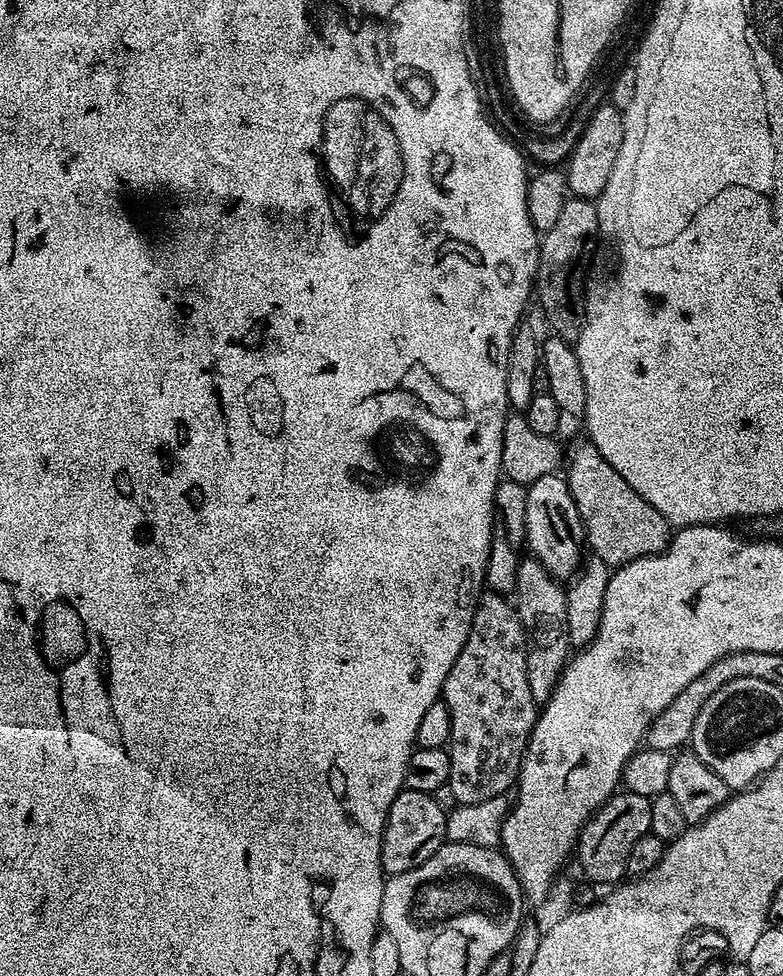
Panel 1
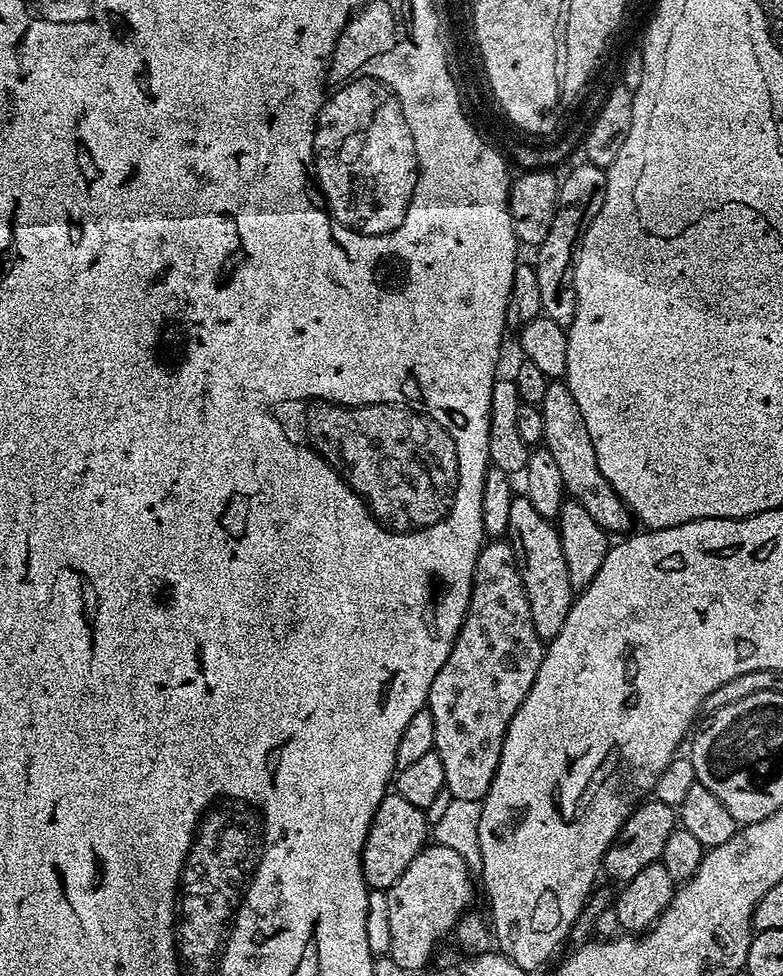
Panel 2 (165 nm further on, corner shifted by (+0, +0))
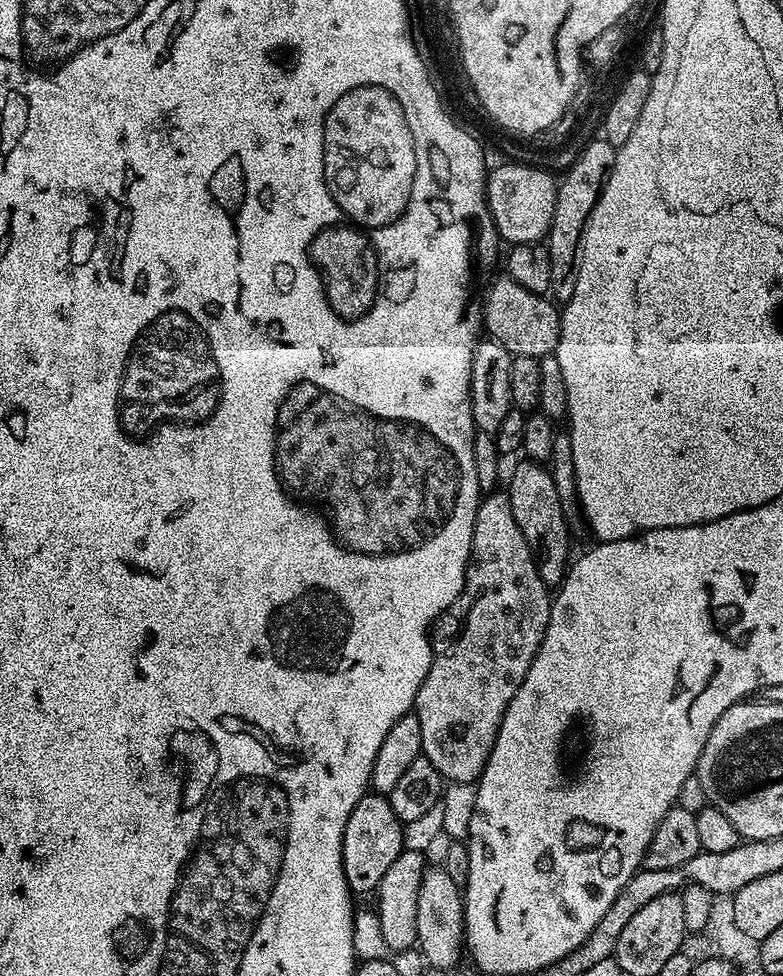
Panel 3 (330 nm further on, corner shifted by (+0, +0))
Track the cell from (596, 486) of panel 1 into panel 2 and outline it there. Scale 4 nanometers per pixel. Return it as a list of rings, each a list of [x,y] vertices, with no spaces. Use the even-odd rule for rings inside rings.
[[[550,382],[546,386],[546,398],[539,404],[544,427],[543,447],[550,450],[558,470],[562,474],[565,493],[577,500],[586,510],[590,510],[590,518],[598,522],[609,534],[624,534],[634,524],[634,517],[628,511],[628,505],[617,494],[612,486],[602,478],[598,470],[598,460],[594,454],[594,442],[590,442],[590,434],[586,434],[586,422],[582,422],[582,410],[578,410],[578,402],[574,402],[574,394],[570,394],[567,383]]]

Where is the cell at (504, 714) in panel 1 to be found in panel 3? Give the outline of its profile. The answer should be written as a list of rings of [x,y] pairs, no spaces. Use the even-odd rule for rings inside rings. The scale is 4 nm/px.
[[[489,491],[476,508],[464,592],[472,595],[472,605],[464,616],[464,625],[456,641],[452,644],[452,636],[448,632],[431,633],[434,645],[432,665],[416,695],[414,711],[422,725],[422,754],[434,762],[434,770],[438,770],[445,781],[476,784],[498,738],[506,706],[510,706],[510,698],[518,694],[518,686],[522,686],[526,670],[530,670],[530,662],[534,662],[538,654],[538,646],[550,622],[553,602],[549,585],[542,582],[530,546],[526,538],[522,538],[522,530],[514,519],[507,491]]]

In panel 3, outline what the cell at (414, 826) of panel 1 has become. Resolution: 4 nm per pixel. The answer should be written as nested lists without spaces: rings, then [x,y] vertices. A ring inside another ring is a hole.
[[[365,794],[358,806],[350,810],[350,818],[346,822],[342,838],[342,862],[349,892],[372,894],[379,889],[382,877],[386,875],[386,870],[390,870],[394,858],[405,851],[404,827],[398,814],[394,814],[394,806],[390,806],[387,795],[384,794]]]

